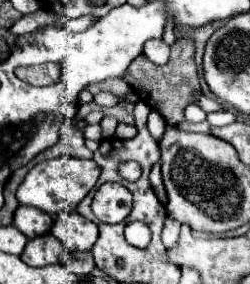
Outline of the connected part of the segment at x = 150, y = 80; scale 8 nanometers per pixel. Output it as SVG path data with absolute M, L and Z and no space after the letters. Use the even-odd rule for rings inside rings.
M181 37L171 45L171 59L167 65L153 65L145 55L137 57L125 77L123 77L133 89L135 93L147 103L151 105L151 109L159 111L167 123L177 125L183 121L183 109L193 103L191 93L195 89L199 89L199 77L197 77L197 69L195 69L195 45L191 39Z

